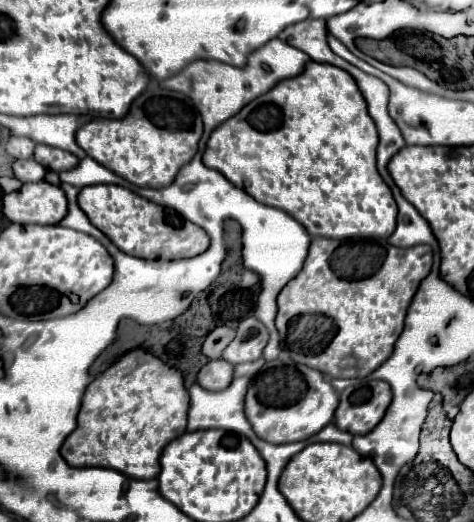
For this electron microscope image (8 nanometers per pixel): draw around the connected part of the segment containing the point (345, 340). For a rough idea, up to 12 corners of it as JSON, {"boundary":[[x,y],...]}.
{"boundary":[[313,238],[281,290],[295,362],[391,356],[433,248]]}

